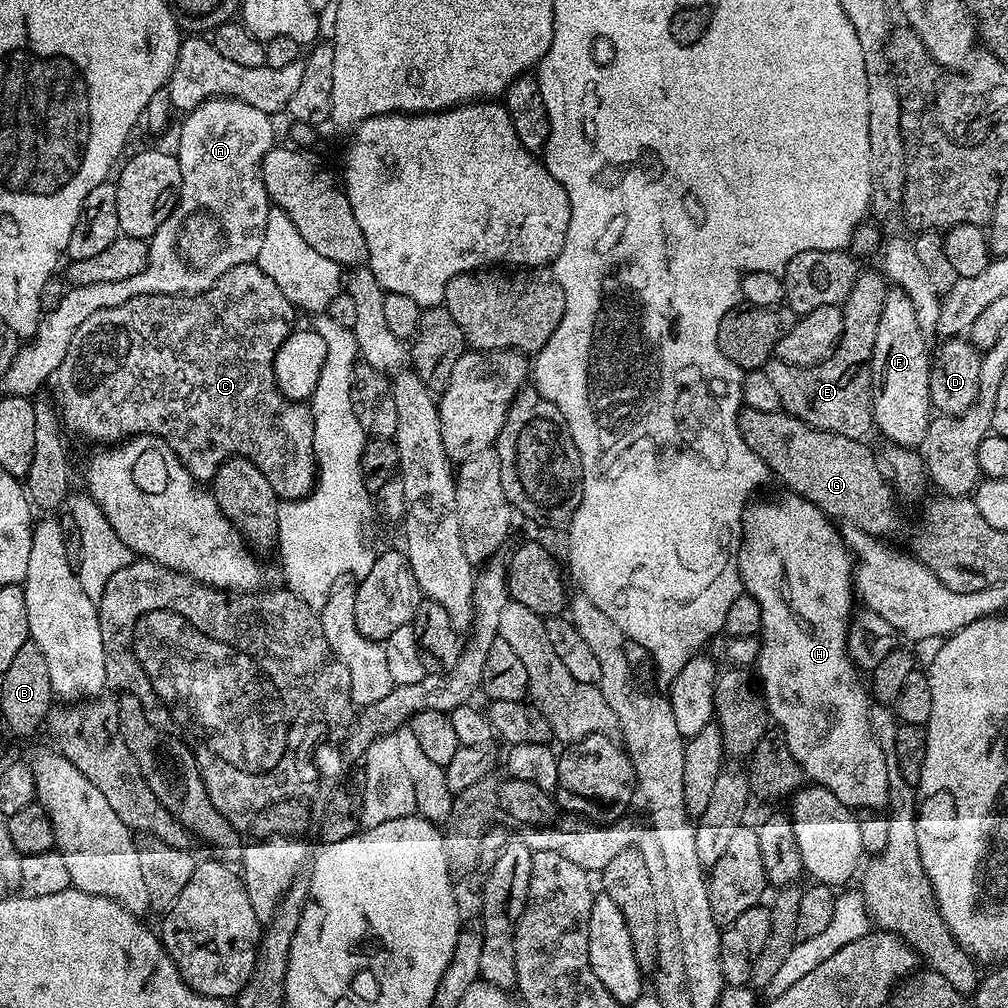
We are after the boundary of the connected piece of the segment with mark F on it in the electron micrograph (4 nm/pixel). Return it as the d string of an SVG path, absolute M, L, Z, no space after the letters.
M889 290L878 322L878 338L874 338L872 355L872 423L875 431L888 439L889 445L898 448L919 449L926 438L926 430L934 419L930 398L929 341L914 318L910 298L899 290Z

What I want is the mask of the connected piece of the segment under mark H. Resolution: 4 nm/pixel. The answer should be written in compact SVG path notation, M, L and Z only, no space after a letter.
M783 494L777 500L760 500L749 503L744 510L744 531L740 538L740 553L736 556L736 571L740 573L740 582L743 591L758 602L762 610L762 624L760 626L760 653L756 655L754 665L755 675L758 677L758 688L764 698L764 705L768 707L769 717L774 721L782 733L784 741L790 746L790 754L802 766L805 777L813 785L830 790L838 802L842 802L850 810L884 810L888 806L888 771L886 758L882 754L880 744L872 735L872 717L870 715L870 700L866 695L866 688L860 685L861 673L848 657L848 621L854 615L852 600L854 602L853 587L853 555L849 552L841 529L818 506L814 506L806 498L795 494Z

